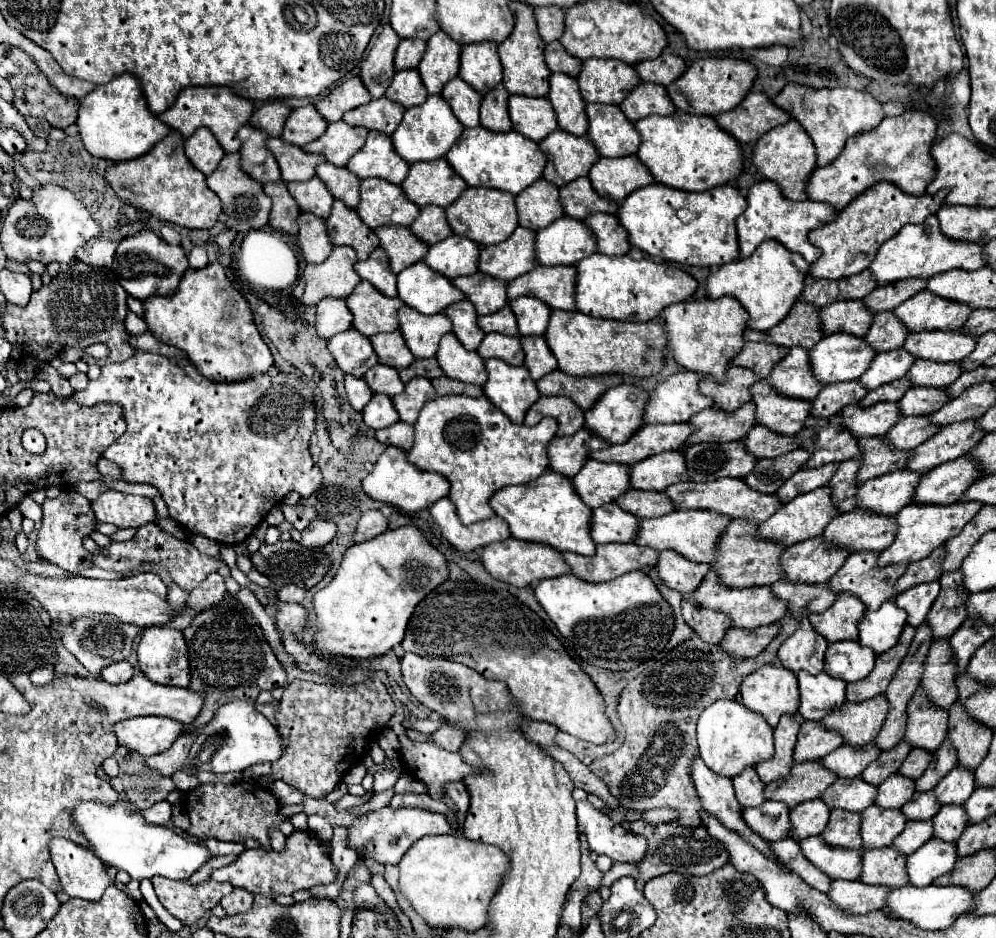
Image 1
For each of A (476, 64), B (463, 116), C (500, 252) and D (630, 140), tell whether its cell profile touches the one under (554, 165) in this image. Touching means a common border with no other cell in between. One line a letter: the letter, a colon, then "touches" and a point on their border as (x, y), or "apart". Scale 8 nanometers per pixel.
A: apart
B: apart
C: apart
D: touches (594, 145)

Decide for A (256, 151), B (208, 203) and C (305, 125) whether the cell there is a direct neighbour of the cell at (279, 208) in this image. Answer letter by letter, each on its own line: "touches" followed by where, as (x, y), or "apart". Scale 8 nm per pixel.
A: touches (271, 182)
B: apart
C: apart

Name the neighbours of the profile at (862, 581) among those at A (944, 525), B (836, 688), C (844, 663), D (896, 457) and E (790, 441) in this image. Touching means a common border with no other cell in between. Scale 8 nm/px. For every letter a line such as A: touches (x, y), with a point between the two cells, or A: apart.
A: touches (888, 565)
B: apart
C: apart
D: apart
E: apart

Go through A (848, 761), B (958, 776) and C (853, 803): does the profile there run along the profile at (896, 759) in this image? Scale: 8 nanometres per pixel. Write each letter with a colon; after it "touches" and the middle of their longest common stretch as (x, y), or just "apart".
A: touches (870, 762)
B: apart
C: touches (867, 781)

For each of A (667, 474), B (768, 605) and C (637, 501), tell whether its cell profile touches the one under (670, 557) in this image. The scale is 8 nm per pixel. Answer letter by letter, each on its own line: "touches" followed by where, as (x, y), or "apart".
A: apart
B: touches (699, 585)
C: apart

